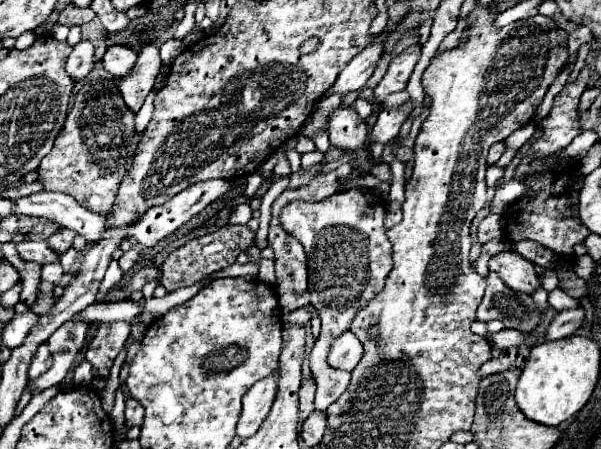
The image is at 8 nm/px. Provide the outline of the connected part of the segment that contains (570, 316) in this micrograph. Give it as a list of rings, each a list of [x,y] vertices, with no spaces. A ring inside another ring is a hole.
[[[576,308],[576,310],[566,310],[566,312],[556,312],[554,320],[550,322],[550,326],[546,328],[544,336],[536,338],[534,346],[542,344],[542,342],[552,342],[552,340],[560,340],[564,336],[572,336],[584,322],[584,310]]]

